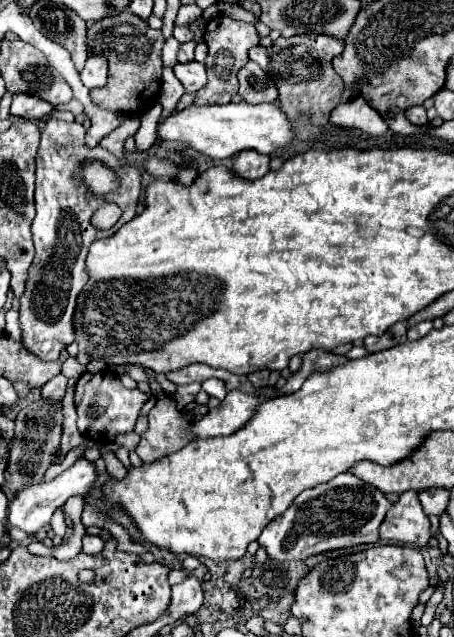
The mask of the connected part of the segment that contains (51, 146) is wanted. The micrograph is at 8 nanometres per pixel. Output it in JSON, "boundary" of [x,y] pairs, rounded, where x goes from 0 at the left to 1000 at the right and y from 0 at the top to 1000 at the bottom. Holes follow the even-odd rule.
{"boundary":[[[108,187],[95,209],[90,209],[90,228],[86,228],[86,243],[81,243],[81,287],[77,287],[77,328],[81,338],[68,350],[68,369],[73,369],[73,385],[77,385],[77,407],[64,419],[64,432],[59,432],[59,447],[55,457],[46,463],[46,482],[42,482],[42,510],[46,510],[46,538],[51,545],[81,557],[90,567],[126,567],[130,554],[156,542],[165,535],[165,513],[161,513],[161,491],[165,491],[165,479],[170,479],[170,466],[183,457],[187,444],[196,441],[192,422],[187,422],[187,403],[196,397],[196,385],[209,375],[231,375],[244,372],[267,353],[275,353],[280,347],[289,347],[297,341],[297,325],[306,316],[306,303],[311,303],[311,268],[280,259],[267,262],[267,256],[231,234],[209,231],[209,234],[192,234],[187,231],[187,199],[178,193],[143,193],[143,190],[126,190],[126,187]],[[183,253],[222,253],[236,256],[236,262],[253,262],[253,275],[262,275],[262,297],[244,300],[240,306],[209,306],[200,303],[192,294],[170,294],[161,284],[165,268],[174,268],[174,259],[183,259]],[[231,316],[249,316],[267,325],[271,338],[267,344],[240,359],[240,363],[214,363],[200,353],[200,338],[214,331],[218,322],[227,322]]]}

